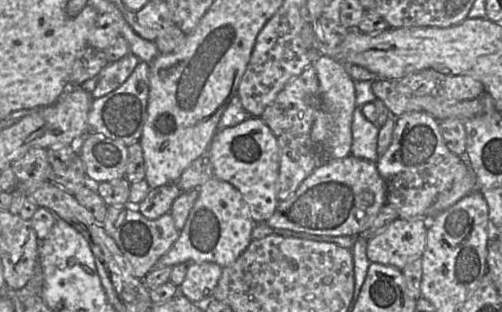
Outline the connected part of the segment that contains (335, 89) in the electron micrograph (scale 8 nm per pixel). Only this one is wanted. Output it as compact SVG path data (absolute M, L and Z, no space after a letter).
M319 53L312 64L319 81L322 109L312 126L311 138L325 148L329 160L338 160L351 155L351 125L353 112L357 108L356 91L355 82L346 72L344 65L338 60Z

